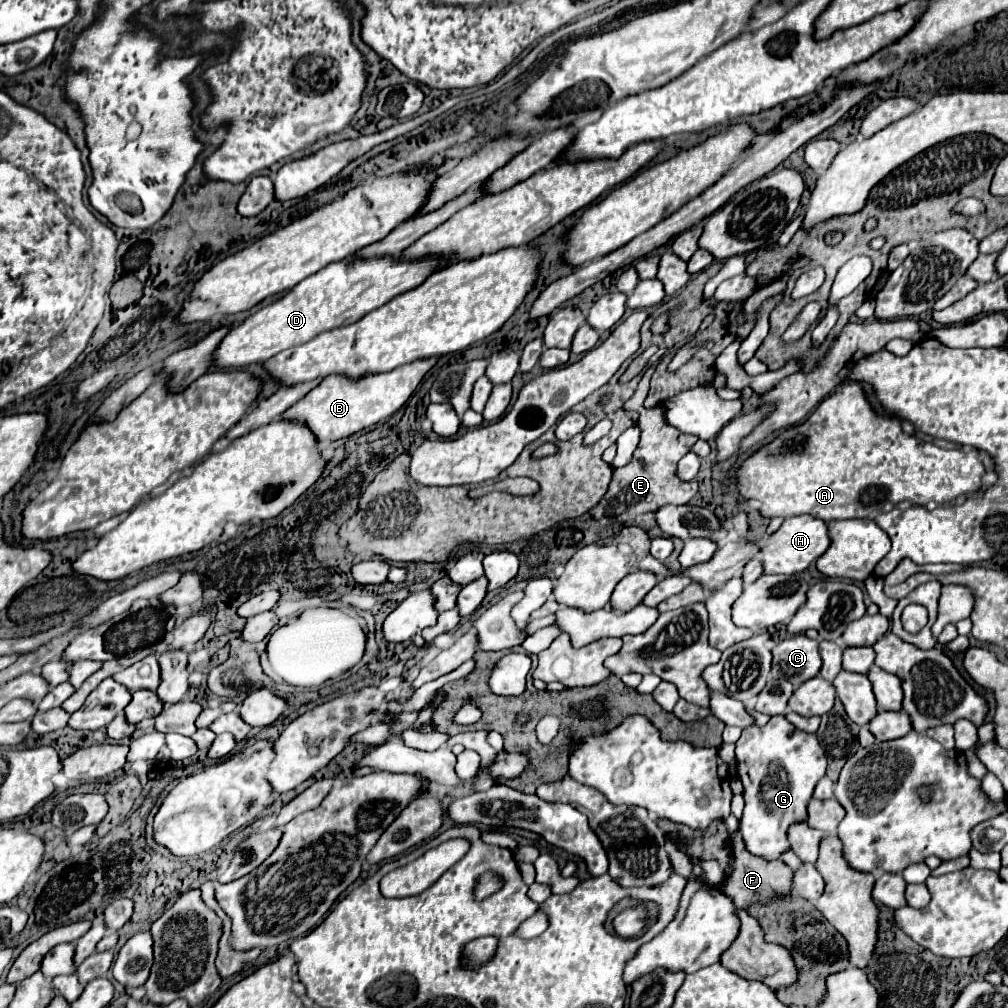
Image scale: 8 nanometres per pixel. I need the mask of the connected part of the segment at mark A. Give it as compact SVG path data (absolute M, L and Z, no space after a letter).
M850 382L828 396L816 412L796 428L784 430L776 440L750 456L738 472L738 488L742 500L760 500L760 514L766 518L774 516L798 516L810 514L822 520L840 518L868 518L886 508L886 504L910 502L926 506L928 502L946 504L958 496L974 494L982 488L984 464L980 462L980 450L972 448L962 452L958 448L942 450L932 442L918 442L914 434L902 430L902 420L894 416L876 414L870 400L866 398L860 382Z

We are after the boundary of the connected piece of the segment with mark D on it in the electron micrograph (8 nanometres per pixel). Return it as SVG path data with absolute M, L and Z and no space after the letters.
M438 254L406 258L378 256L378 258L344 258L332 262L324 272L316 272L280 300L268 304L256 314L248 316L242 324L234 326L226 340L216 350L216 368L244 368L254 362L266 362L282 350L300 346L320 332L334 330L358 322L368 312L384 306L394 296L420 286L428 276L438 272L444 262Z

